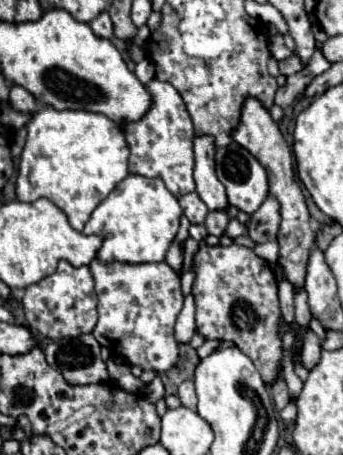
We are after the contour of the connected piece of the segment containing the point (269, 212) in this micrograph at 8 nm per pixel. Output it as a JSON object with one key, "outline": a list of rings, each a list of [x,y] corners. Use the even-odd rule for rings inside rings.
{"outline":[[[270,195],[262,203],[262,207],[256,213],[252,213],[252,219],[248,223],[248,237],[254,243],[274,241],[278,227],[280,227],[280,205]]]}

